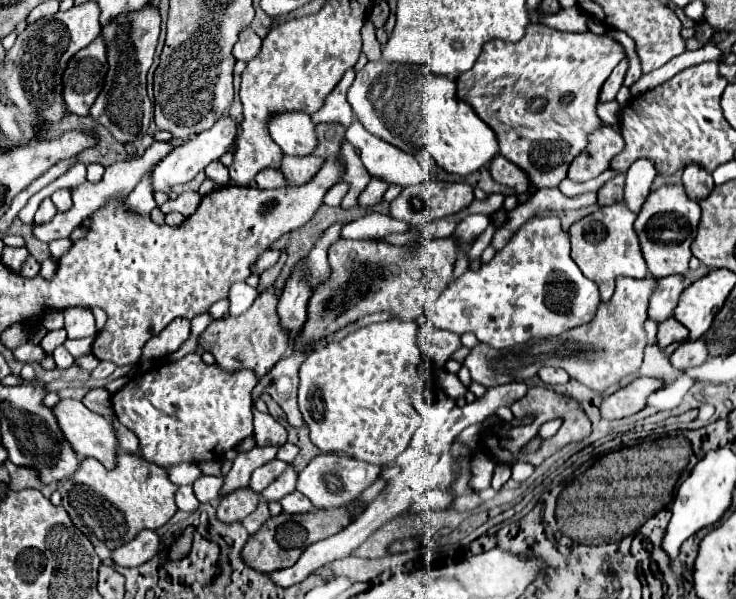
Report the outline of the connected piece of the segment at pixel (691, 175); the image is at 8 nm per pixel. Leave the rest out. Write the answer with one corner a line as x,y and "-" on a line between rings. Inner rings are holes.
694,163
684,169
682,183
684,183
686,195
688,195
692,201
702,201
702,199
708,197
710,191
714,189
712,175
706,173
700,165
694,165

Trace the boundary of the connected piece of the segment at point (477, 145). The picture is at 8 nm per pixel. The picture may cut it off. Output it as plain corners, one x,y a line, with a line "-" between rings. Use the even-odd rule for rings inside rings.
424,75
420,79
420,107
424,107
424,147
448,173
470,175
498,155
496,133
478,119
470,105
460,105
454,79
446,75

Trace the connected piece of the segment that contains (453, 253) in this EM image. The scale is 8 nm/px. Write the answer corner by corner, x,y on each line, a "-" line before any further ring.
458,237
430,239
426,245
416,247
398,247
374,239
338,239
336,243
332,243
328,249
330,277
322,285
318,285
318,289
314,289
308,301
308,319
300,329
300,335
296,335
294,339
292,353
280,359
276,367
268,371
268,375
258,379
258,385
252,391
253,403
260,398
260,393
268,393
284,409
290,425
304,425
296,401
300,383
298,371
300,363
316,349
316,345
332,333
372,313
390,313
392,319
416,321
424,313
426,305
434,305
438,295
442,295
442,291
450,283
460,253
462,243

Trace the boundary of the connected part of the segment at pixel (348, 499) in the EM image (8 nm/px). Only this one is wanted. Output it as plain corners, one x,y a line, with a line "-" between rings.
322,453
318,457
314,457
306,469
298,475
298,485
296,489
300,493
304,493
314,507
318,509
332,509
332,507
342,507
342,505
350,505
364,489
368,489
380,475
378,465
370,465
352,457
340,457
334,453

